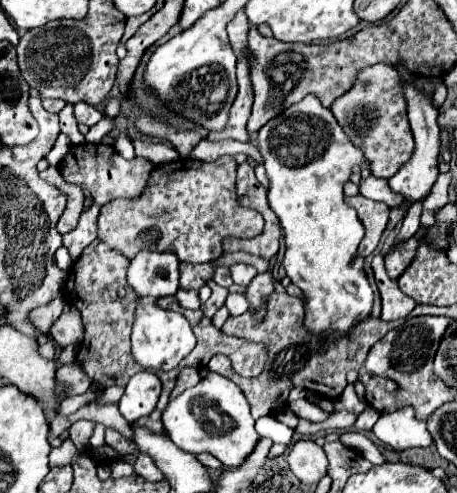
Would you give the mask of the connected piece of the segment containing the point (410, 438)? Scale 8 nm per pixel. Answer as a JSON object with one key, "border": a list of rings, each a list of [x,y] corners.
{"border":[[[399,408],[395,412],[381,414],[373,426],[373,432],[385,446],[391,446],[395,452],[405,448],[425,448],[433,442],[425,422],[415,420],[413,408]]]}

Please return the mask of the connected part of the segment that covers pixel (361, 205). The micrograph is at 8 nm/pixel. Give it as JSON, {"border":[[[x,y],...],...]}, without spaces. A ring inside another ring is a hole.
{"border":[[[357,194],[353,198],[347,198],[345,202],[357,210],[357,216],[359,216],[361,224],[365,226],[365,238],[361,240],[359,250],[357,250],[359,256],[365,258],[379,244],[379,238],[381,238],[381,234],[387,226],[387,220],[389,220],[389,208],[383,202],[363,198],[361,194]]]}

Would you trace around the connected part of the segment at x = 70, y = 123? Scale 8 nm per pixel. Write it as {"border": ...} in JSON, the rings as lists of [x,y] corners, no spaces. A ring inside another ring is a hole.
{"border":[[[65,104],[65,108],[59,112],[59,126],[61,132],[73,142],[73,144],[83,144],[85,136],[77,128],[77,120],[73,116],[73,104]]]}

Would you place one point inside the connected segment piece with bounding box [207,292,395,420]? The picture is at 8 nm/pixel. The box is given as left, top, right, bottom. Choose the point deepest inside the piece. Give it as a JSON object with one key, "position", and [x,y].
{"position":[292,361]}

